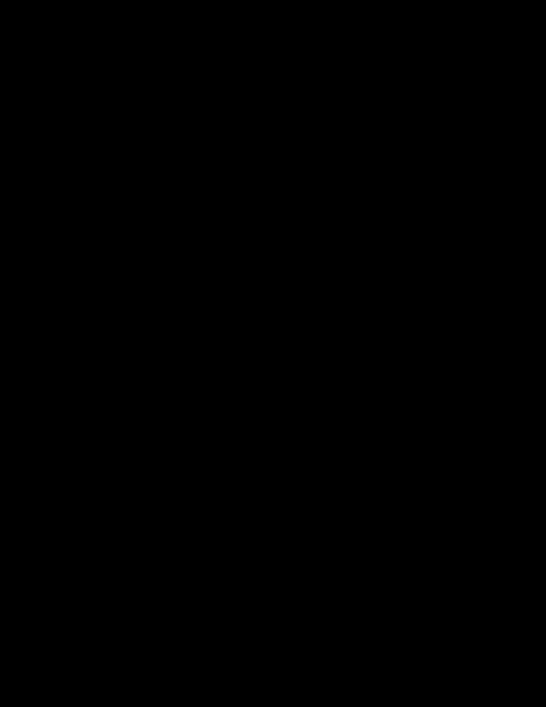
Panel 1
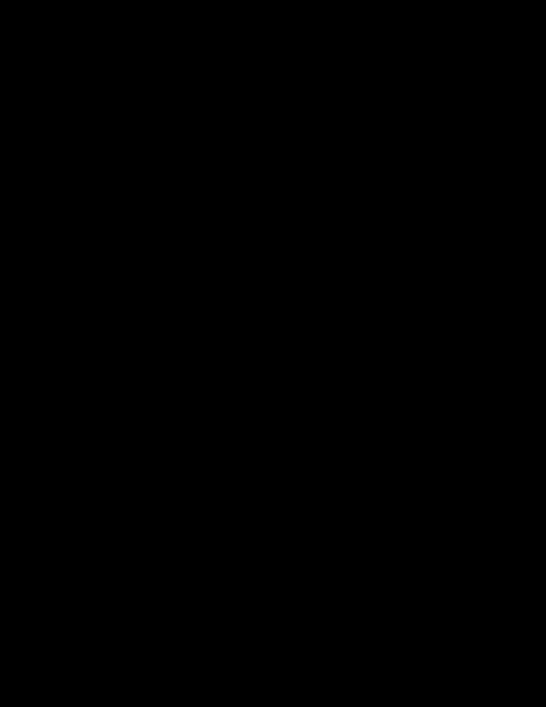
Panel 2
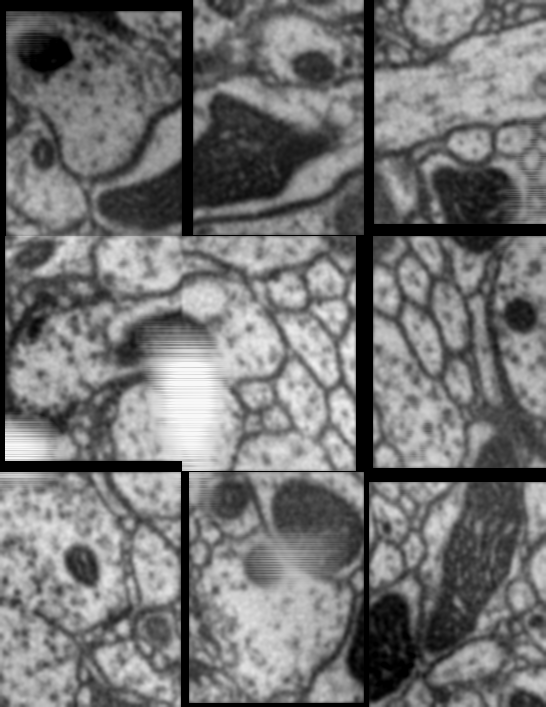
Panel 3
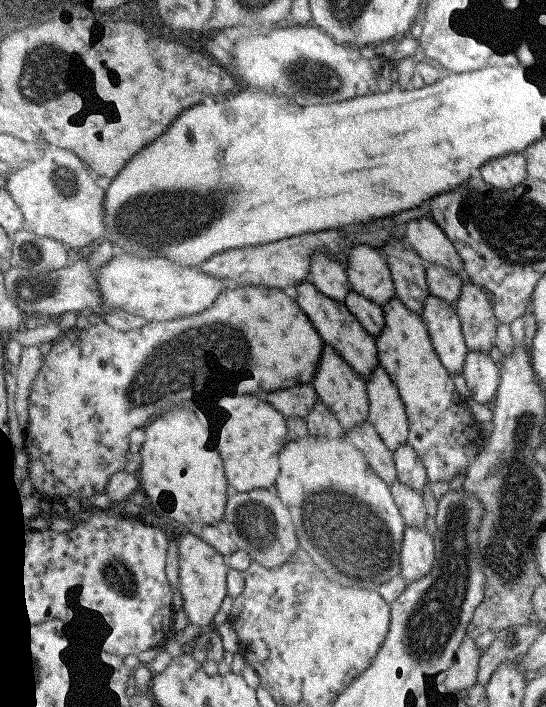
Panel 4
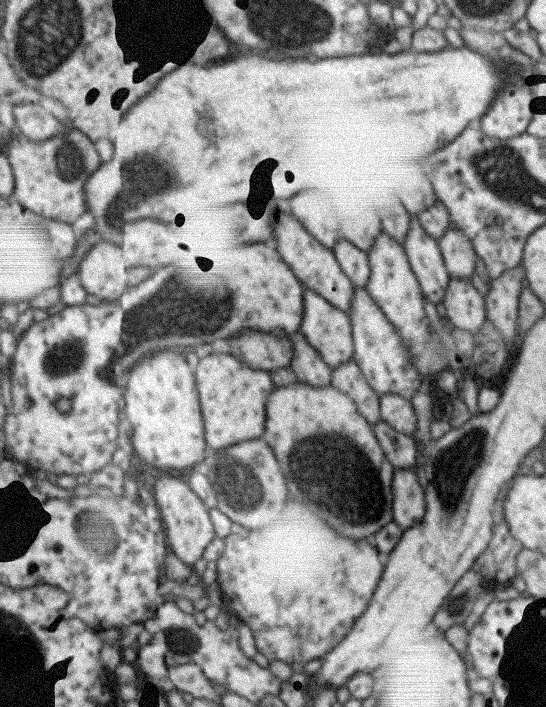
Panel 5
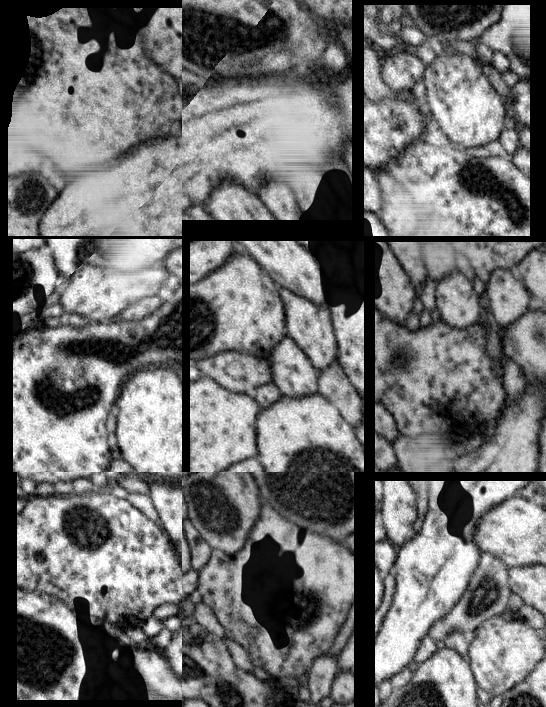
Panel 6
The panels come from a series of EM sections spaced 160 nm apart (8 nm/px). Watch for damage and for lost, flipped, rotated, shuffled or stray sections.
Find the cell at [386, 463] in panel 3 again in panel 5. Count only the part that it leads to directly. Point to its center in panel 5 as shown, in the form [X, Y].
[396, 410]

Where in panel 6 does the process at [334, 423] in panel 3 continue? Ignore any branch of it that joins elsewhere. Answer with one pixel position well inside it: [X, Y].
[433, 380]

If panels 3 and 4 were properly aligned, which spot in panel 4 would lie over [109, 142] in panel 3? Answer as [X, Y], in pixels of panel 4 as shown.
[136, 149]

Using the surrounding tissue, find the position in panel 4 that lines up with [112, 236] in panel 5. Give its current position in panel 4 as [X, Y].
[113, 261]

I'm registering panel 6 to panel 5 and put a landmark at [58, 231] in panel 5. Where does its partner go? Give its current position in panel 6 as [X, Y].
[29, 256]

